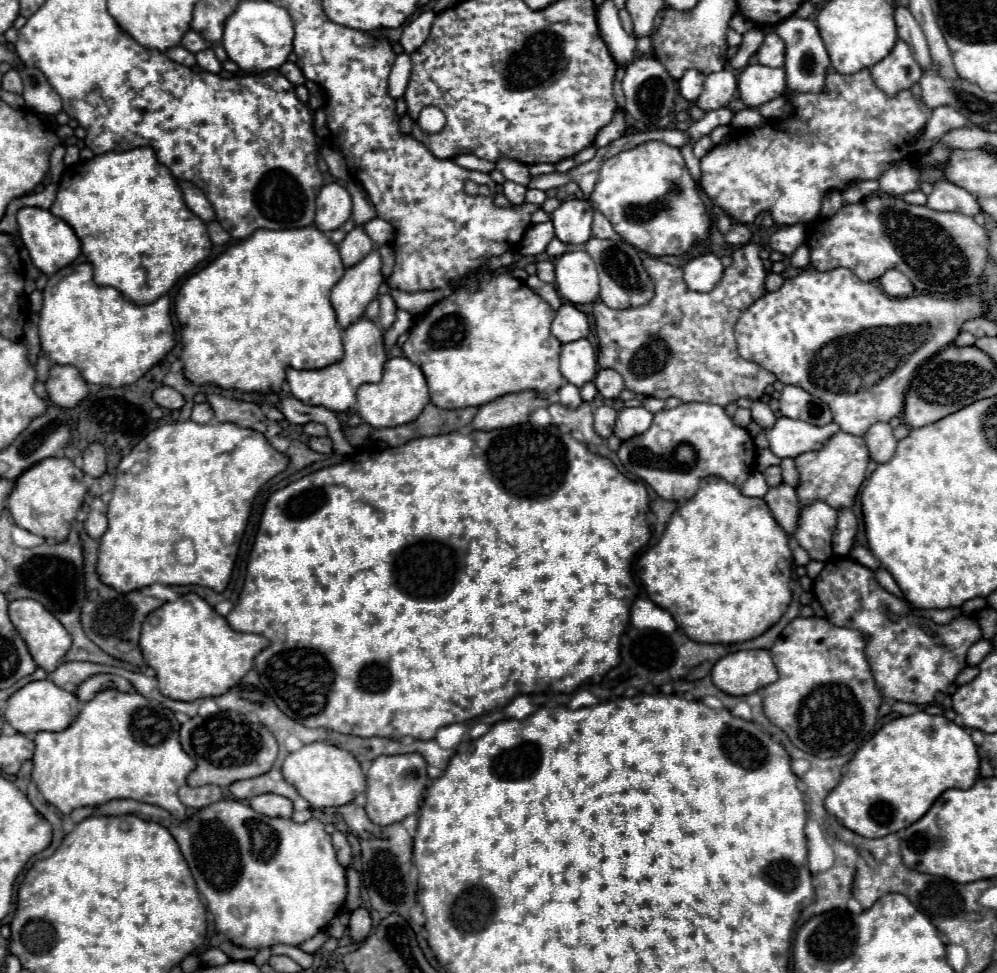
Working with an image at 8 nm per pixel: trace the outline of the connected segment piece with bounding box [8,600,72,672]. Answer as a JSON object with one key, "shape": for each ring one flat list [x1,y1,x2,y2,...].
{"shape":[[14,600,14,602,10,602,8,612,10,612,12,624,20,632,20,636,24,638,34,662,40,668,44,668,46,672,54,672,72,644,72,638,68,636,66,628,36,600]]}

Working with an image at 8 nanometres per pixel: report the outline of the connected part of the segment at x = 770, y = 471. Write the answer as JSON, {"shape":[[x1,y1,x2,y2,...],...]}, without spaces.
{"shape":[[770,466,764,470,764,480,768,486,776,486,782,482,782,470,780,466]]}

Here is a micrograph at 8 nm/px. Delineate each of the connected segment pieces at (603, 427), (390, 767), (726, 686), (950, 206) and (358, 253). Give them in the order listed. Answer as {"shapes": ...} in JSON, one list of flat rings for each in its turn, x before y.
{"shapes":[[[600,406,594,412,594,430,602,436,602,438,610,438,612,430,614,430,614,422,616,422,616,410,610,406]],[[402,754,402,756,378,756,368,770,368,788,366,788,366,814,378,826,390,826,402,822,406,816,416,814,420,806,422,792,426,788,426,762,420,754]],[[742,650,720,658,712,668,712,682,730,696,752,694,778,680,768,650]],[[948,180,934,182,934,206,928,206,928,208,960,212,966,216,976,216,980,212,976,198,972,194,968,194,964,188,952,184]],[[356,226,352,232,348,232,346,238,342,240,342,244,338,244,338,252,340,252,344,268,358,264,372,250,374,250,374,242,364,234,362,226]]]}

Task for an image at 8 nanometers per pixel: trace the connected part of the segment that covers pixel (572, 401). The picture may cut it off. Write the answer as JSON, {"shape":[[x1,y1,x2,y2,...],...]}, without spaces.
{"shape":[[564,384,556,396,554,396,556,402,564,404,566,408,578,408,582,404,582,398,580,398,580,390,574,386,574,384]]}

